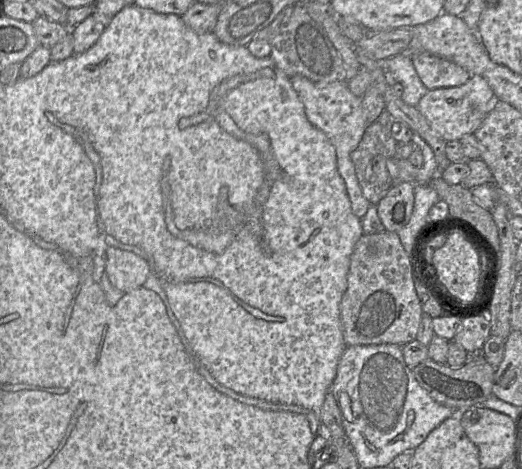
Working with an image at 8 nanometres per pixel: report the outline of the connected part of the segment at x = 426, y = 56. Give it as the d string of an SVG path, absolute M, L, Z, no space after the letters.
M428 52L414 53L411 59L422 83L429 90L461 86L471 77L461 66Z

